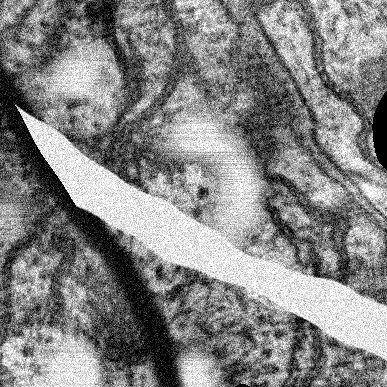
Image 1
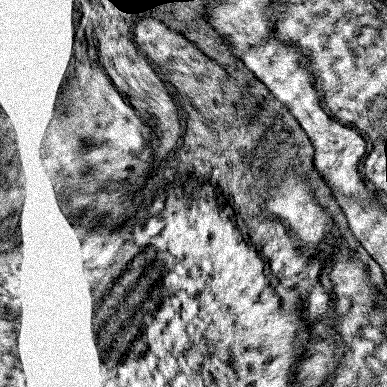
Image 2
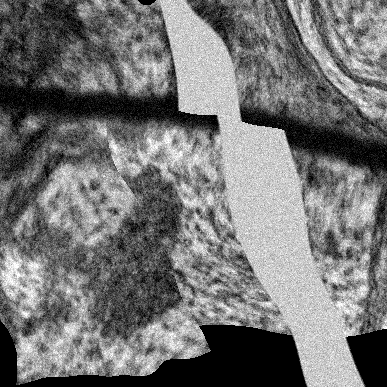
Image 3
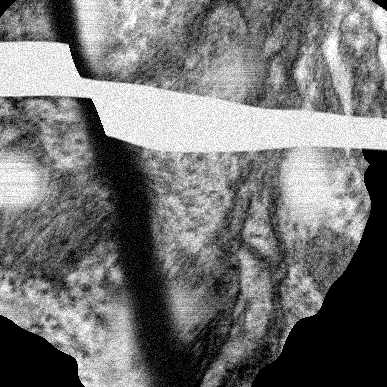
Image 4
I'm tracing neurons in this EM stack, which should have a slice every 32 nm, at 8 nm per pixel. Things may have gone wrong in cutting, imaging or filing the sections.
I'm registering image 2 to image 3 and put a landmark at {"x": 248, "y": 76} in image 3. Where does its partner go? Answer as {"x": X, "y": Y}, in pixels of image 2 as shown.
{"x": 210, "y": 132}

